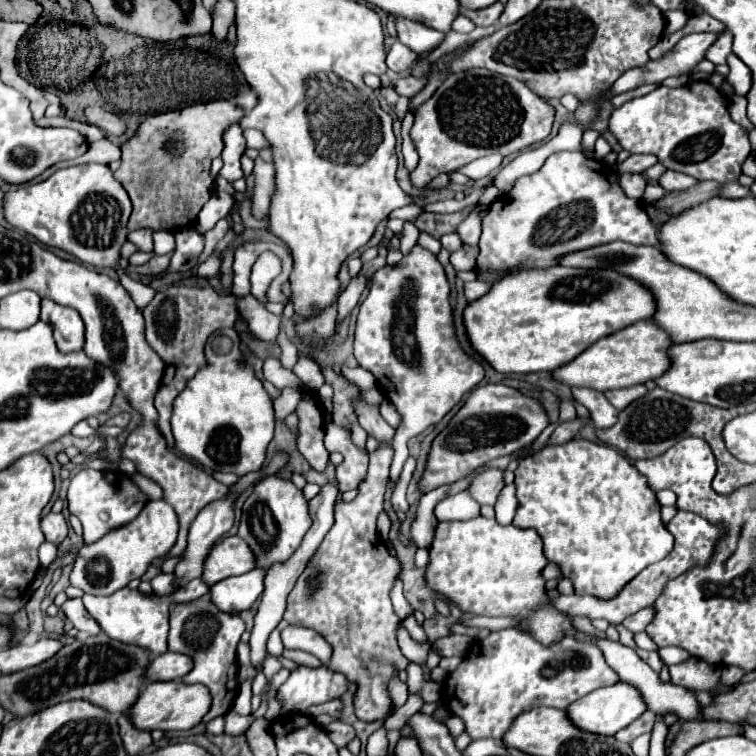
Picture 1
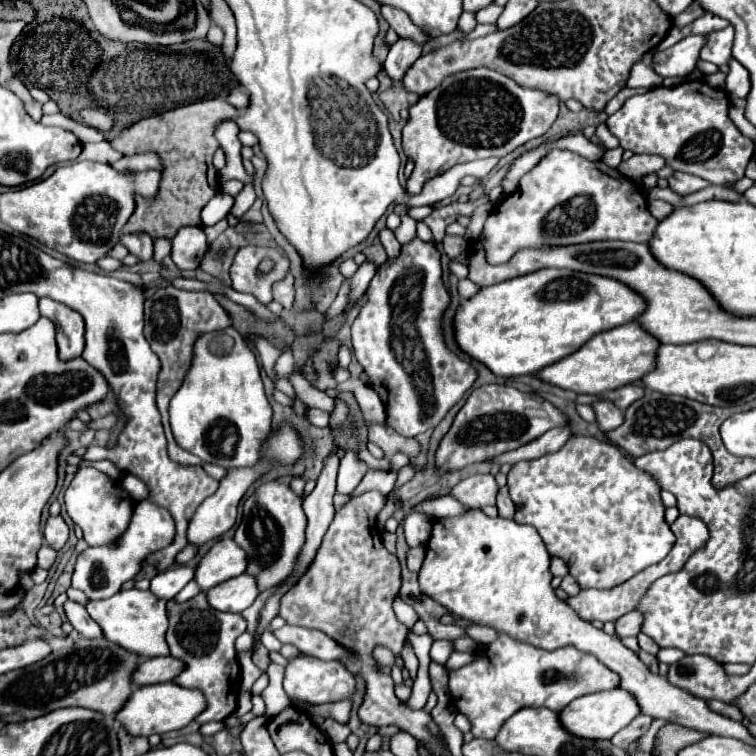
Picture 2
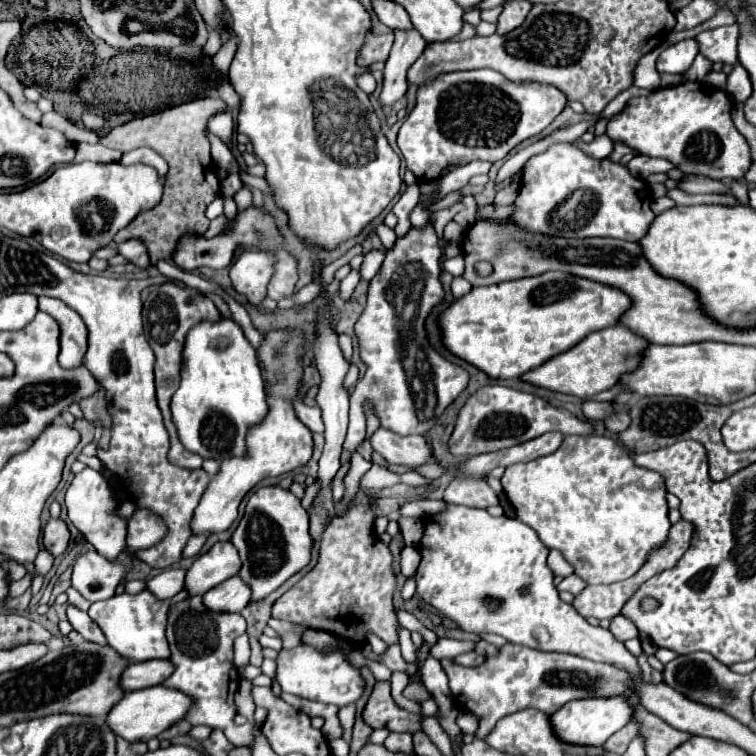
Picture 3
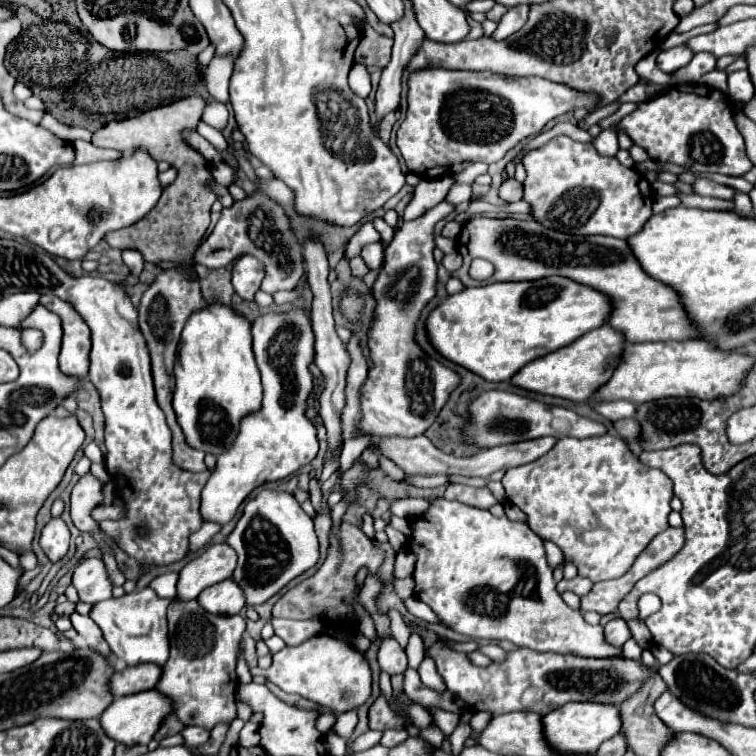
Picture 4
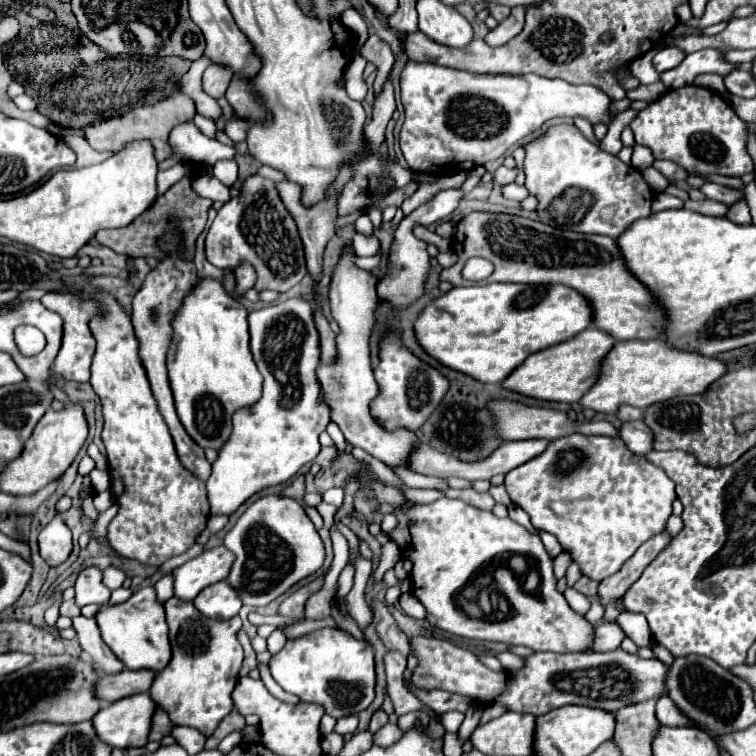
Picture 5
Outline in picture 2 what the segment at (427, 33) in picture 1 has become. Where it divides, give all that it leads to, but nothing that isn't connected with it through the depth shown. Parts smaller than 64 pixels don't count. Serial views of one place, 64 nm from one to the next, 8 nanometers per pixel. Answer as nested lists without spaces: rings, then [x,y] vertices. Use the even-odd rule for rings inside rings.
[[[380,6],[380,12],[382,12],[382,18],[390,24],[390,28],[398,32],[398,36],[412,38],[418,44],[424,44],[426,40],[430,40],[418,26],[412,24],[412,20],[408,18],[408,14],[404,14],[404,10],[396,10],[392,6]]]

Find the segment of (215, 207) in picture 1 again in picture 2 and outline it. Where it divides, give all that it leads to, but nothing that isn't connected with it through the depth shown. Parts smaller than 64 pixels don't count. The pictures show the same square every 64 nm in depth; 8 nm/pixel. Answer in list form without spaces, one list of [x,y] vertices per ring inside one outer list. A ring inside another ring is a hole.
[[[218,192],[202,210],[202,222],[204,226],[212,226],[214,222],[222,220],[226,216],[226,212],[232,208],[234,204],[234,198],[224,194],[224,192]]]

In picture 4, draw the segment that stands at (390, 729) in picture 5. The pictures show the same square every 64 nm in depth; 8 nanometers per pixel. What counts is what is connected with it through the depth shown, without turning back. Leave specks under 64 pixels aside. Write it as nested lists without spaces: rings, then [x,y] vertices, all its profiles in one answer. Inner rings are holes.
[[[384,730],[380,744],[382,746],[396,746],[396,744],[404,742],[404,738],[408,738],[406,730]]]

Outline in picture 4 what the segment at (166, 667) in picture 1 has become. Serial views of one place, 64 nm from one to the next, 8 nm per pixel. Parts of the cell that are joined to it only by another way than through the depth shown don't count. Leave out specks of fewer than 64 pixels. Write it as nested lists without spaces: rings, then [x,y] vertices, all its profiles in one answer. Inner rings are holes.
[[[144,664],[144,666],[126,666],[110,676],[108,690],[114,696],[128,696],[136,692],[144,692],[148,688],[154,688],[162,670],[156,664]]]

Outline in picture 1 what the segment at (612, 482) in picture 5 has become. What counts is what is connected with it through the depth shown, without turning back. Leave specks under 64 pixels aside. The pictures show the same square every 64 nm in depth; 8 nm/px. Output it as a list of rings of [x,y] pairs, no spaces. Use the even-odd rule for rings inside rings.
[[[574,438],[574,440],[570,440],[570,442],[562,444],[562,446],[546,446],[544,450],[536,452],[534,456],[528,456],[528,458],[520,460],[520,464],[518,464],[516,472],[514,472],[514,486],[516,486],[516,498],[518,498],[518,510],[516,510],[516,516],[514,516],[514,526],[518,526],[518,528],[534,528],[540,534],[540,538],[544,542],[546,558],[550,562],[560,564],[562,576],[566,576],[566,578],[570,578],[574,582],[576,594],[592,594],[592,596],[598,596],[598,598],[612,598],[638,572],[642,572],[646,566],[650,566],[654,562],[660,562],[662,558],[666,558],[672,552],[674,538],[666,530],[666,526],[664,526],[664,522],[660,518],[660,504],[656,500],[656,492],[648,486],[648,480],[642,474],[638,474],[636,466],[612,446],[590,442],[590,440],[584,440],[584,438],[578,438],[578,440]]]

